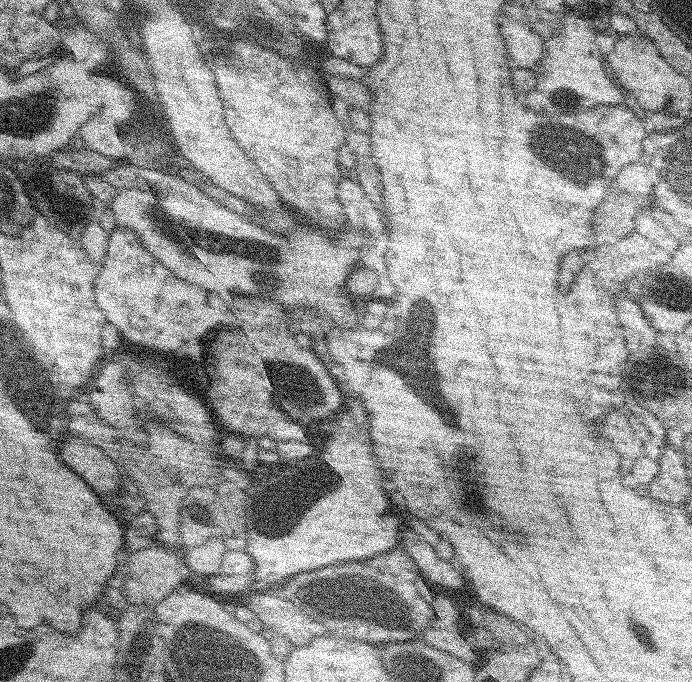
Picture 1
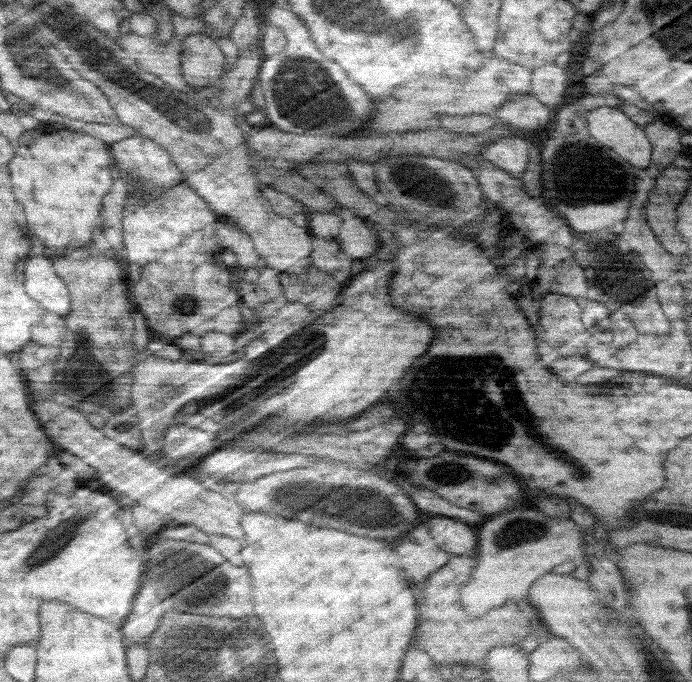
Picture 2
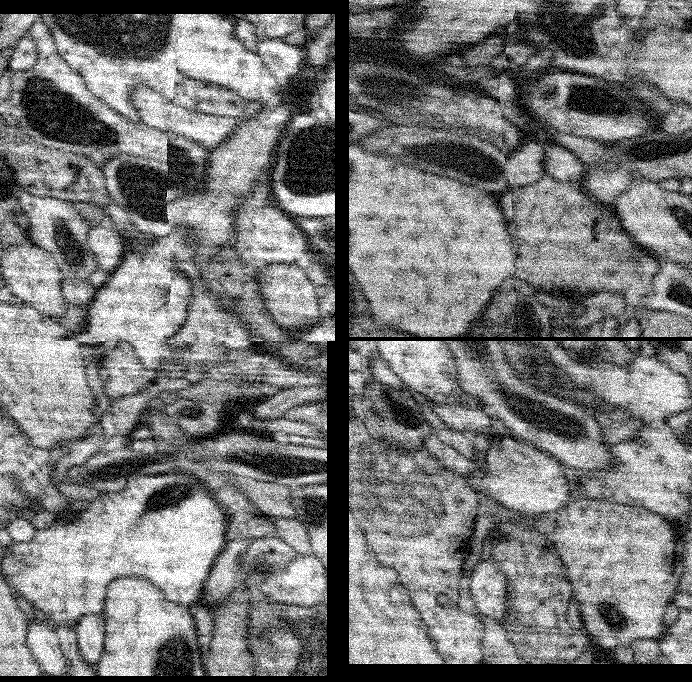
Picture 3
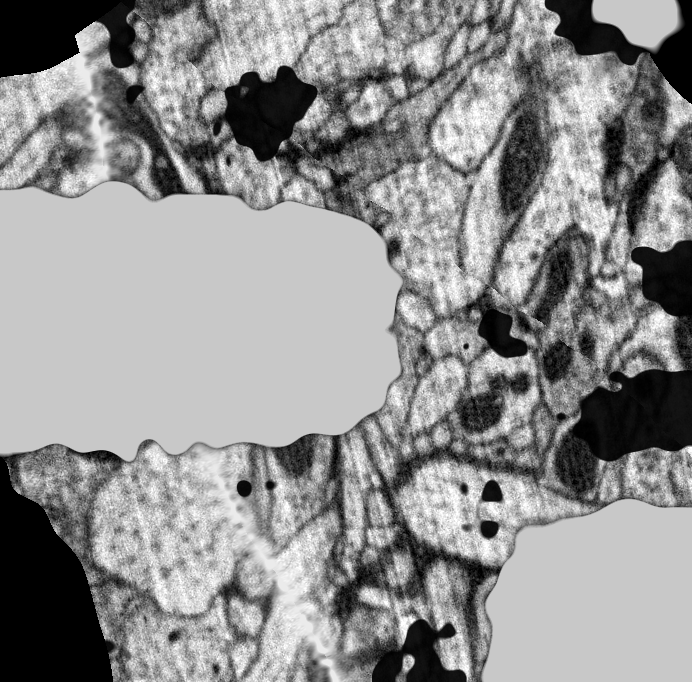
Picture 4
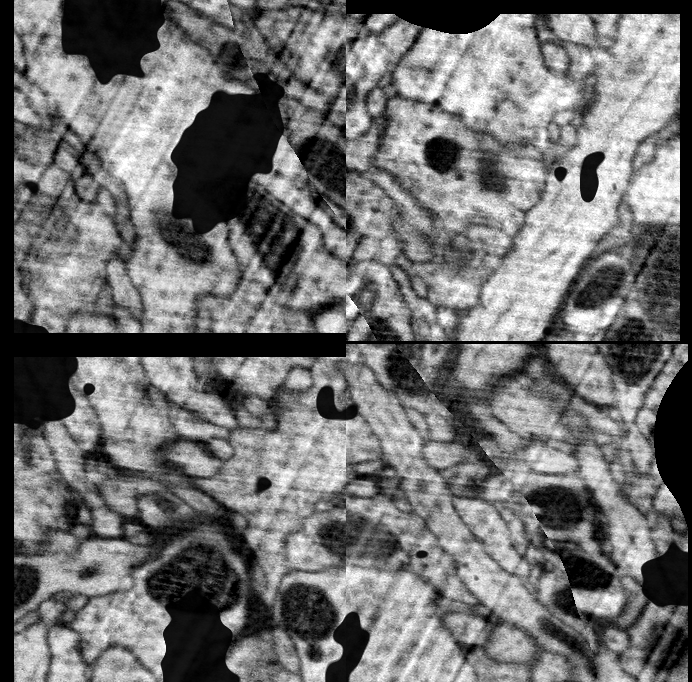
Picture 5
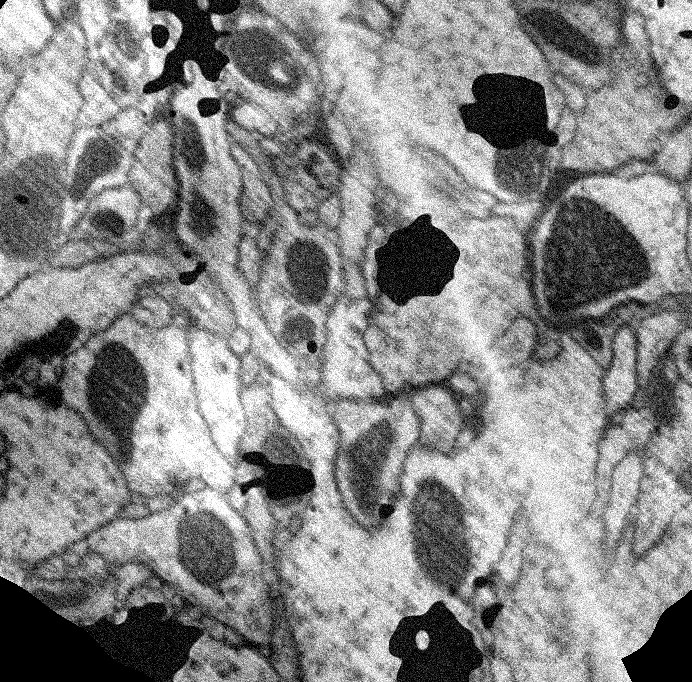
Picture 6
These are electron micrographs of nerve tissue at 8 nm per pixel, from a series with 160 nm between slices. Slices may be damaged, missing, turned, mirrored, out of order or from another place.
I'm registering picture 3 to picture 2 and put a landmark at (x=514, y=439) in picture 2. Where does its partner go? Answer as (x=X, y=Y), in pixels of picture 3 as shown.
(x=607, y=63)

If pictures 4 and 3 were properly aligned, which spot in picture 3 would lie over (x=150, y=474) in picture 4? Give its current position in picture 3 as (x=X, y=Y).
(x=376, y=240)

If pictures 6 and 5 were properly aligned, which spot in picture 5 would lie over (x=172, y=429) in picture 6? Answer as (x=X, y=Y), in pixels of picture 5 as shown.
(x=418, y=160)

